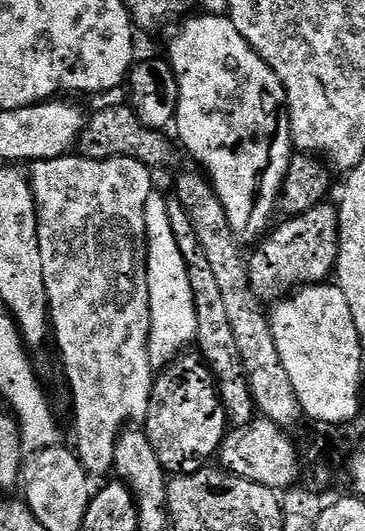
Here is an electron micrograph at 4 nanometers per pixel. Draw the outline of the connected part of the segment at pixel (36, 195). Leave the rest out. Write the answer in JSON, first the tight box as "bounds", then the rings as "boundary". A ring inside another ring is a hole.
{"bounds":[30,155,154,478],"boundary":[[[79,155],[65,156],[62,163],[34,161],[31,162],[30,169],[32,169],[32,173],[30,172],[32,197],[36,200],[38,251],[42,263],[44,295],[48,299],[50,333],[54,341],[56,337],[56,349],[60,352],[61,363],[64,364],[64,377],[68,380],[69,391],[72,392],[72,437],[76,440],[74,452],[89,478],[104,476],[107,478],[113,472],[112,464],[117,437],[129,423],[143,422],[148,413],[148,399],[152,394],[154,371],[148,359],[148,327],[152,321],[148,311],[148,282],[146,280],[146,238],[149,236],[150,228],[148,229],[148,221],[144,218],[144,208],[147,207],[148,196],[152,193],[154,173],[134,158],[116,157],[91,161]]]}

